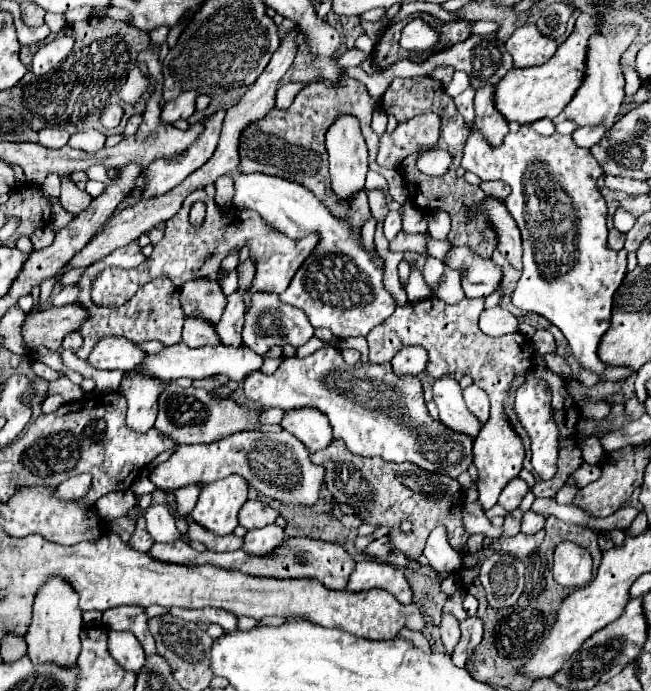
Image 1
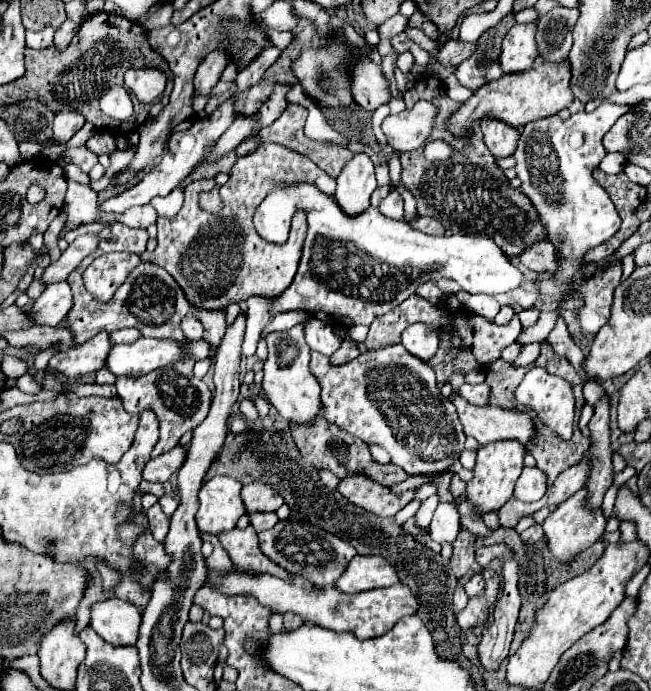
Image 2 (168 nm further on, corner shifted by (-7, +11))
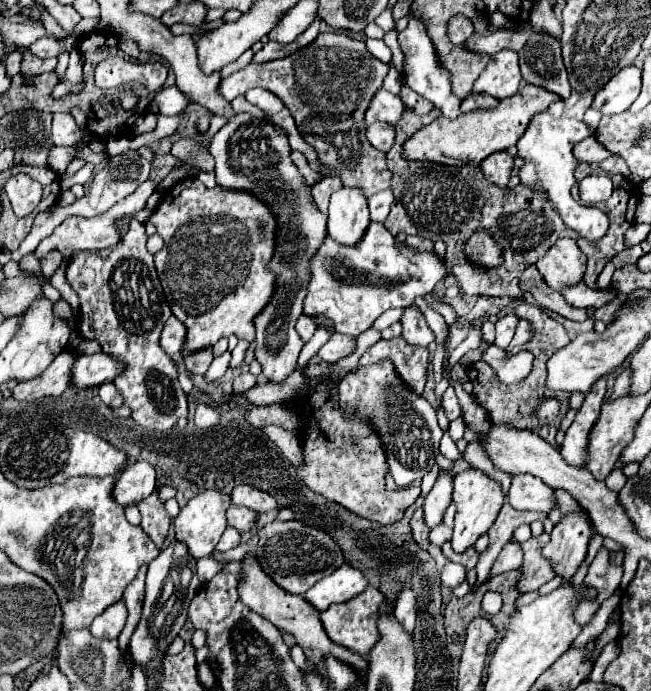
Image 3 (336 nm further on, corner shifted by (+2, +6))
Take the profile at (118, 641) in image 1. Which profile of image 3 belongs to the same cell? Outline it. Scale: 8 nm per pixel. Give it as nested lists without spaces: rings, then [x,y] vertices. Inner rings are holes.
[[[116,602],[112,606],[108,606],[90,626],[90,632],[94,638],[102,638],[102,640],[112,640],[118,638],[124,624],[126,624],[126,606],[124,602]]]

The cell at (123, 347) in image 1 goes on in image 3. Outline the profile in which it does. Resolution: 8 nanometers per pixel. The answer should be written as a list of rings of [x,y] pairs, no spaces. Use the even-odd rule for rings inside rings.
[[[64,350],[54,358],[54,362],[40,374],[38,378],[20,382],[14,390],[12,396],[18,400],[36,400],[44,396],[60,396],[70,384],[72,384],[72,368],[76,364],[78,354],[72,350]]]

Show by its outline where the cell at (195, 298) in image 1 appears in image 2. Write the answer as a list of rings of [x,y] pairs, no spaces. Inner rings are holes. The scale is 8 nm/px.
[[[191,307],[191,313],[205,327],[203,341],[209,341],[209,345],[213,345],[213,349],[217,349],[217,345],[221,345],[221,337],[225,335],[225,329],[227,329],[225,311],[201,311],[197,307]]]

